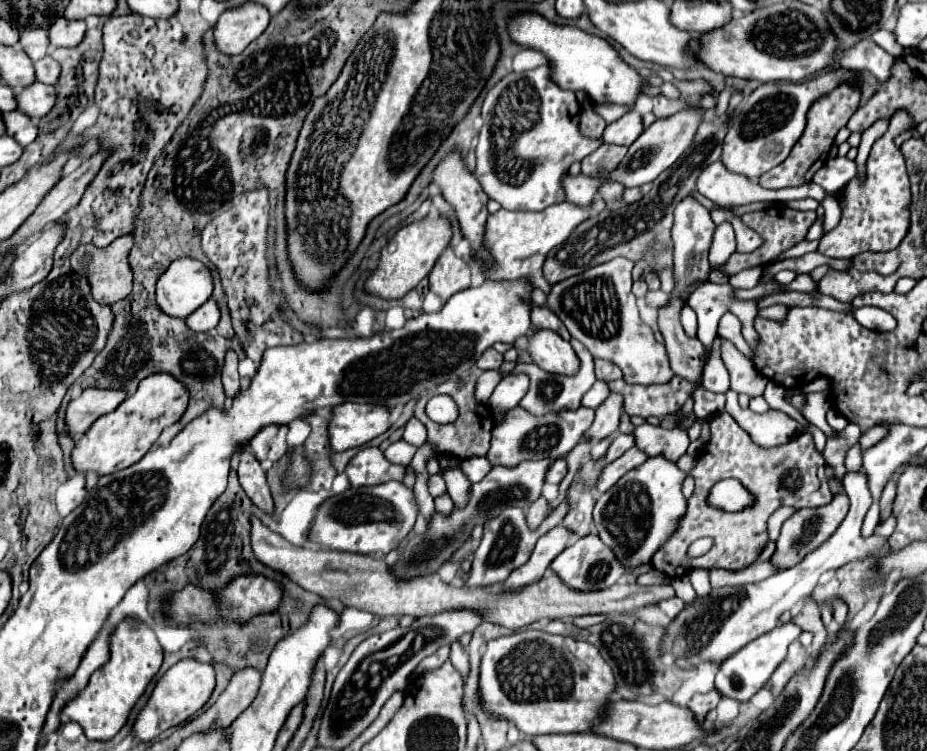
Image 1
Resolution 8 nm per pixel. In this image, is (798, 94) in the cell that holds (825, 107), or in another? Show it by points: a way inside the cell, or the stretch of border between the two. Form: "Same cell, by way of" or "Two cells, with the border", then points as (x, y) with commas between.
Two cells, with the border (791, 151), (805, 130), (806, 116), (811, 105), (816, 100), (819, 100), (819, 97), (822, 97), (825, 93), (830, 93), (842, 82), (860, 85)

